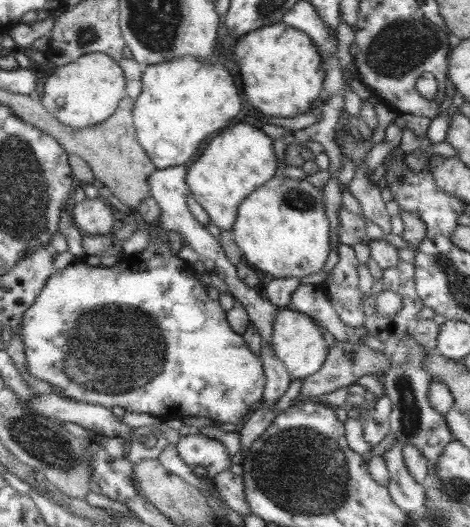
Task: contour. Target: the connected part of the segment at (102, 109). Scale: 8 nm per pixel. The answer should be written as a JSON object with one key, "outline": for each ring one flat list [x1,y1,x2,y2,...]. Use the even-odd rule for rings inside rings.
{"outline":[[85,53,76,61,57,66,55,72,46,79,44,92,40,94,40,100,45,108,64,125,84,128,103,123,116,111,120,100,126,95,125,75,123,69,119,66,119,62,105,53],[58,99,65,99,65,103,59,105]]}

